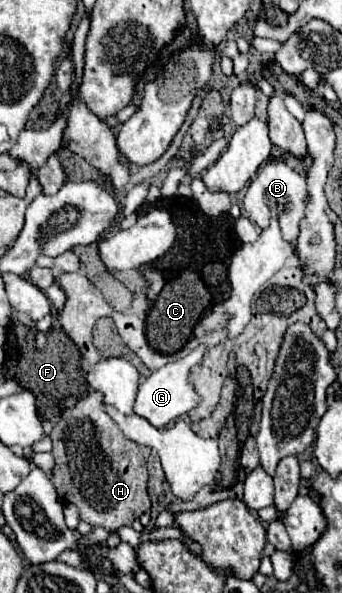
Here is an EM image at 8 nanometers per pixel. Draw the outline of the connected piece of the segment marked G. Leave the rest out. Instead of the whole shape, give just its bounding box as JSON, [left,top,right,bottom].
[135,346,203,428]

